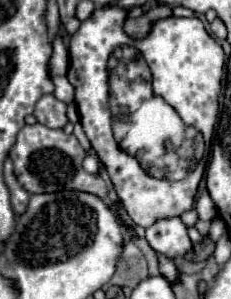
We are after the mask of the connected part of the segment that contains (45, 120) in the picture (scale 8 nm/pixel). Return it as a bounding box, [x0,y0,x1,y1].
[34,95,68,129]

